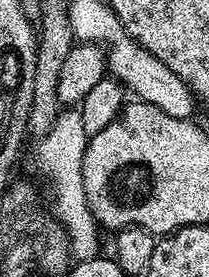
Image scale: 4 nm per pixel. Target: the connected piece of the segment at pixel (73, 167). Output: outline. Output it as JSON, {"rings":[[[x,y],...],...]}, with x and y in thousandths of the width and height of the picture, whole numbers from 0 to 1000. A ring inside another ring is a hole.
{"rings":[[[306,394],[273,412],[230,484],[187,491],[172,531],[172,603],[191,632],[249,671],[268,700],[258,773],[268,794],[301,809],[325,845],[325,899],[349,939],[450,935],[483,917],[478,845],[488,823],[431,769],[431,740],[411,740],[411,682],[392,682],[392,567],[411,552],[426,491],[392,466],[392,422],[378,397]]]}

